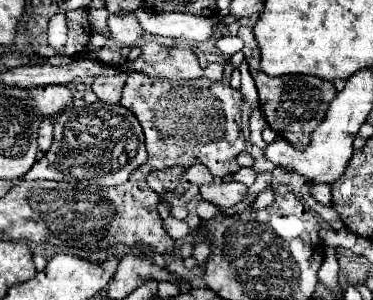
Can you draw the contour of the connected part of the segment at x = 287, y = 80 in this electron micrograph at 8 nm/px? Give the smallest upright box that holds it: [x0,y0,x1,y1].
[237,28,337,150]

